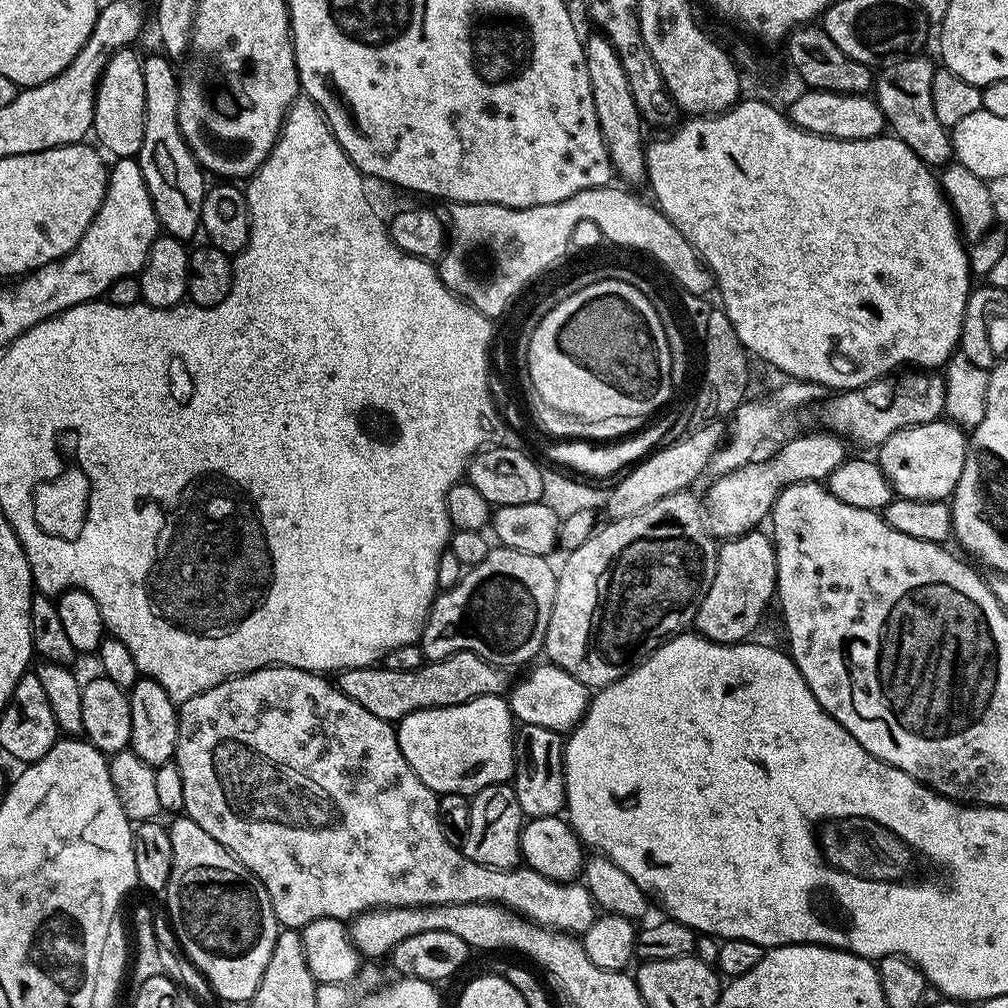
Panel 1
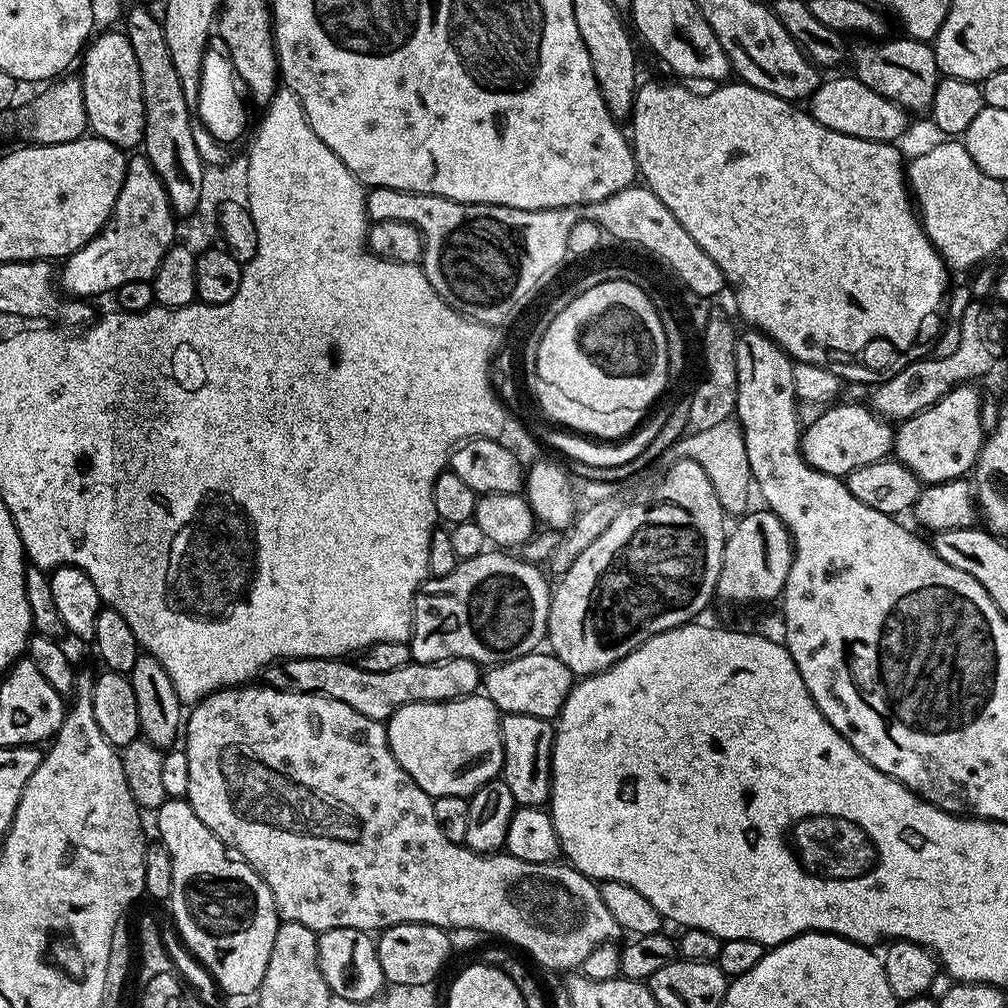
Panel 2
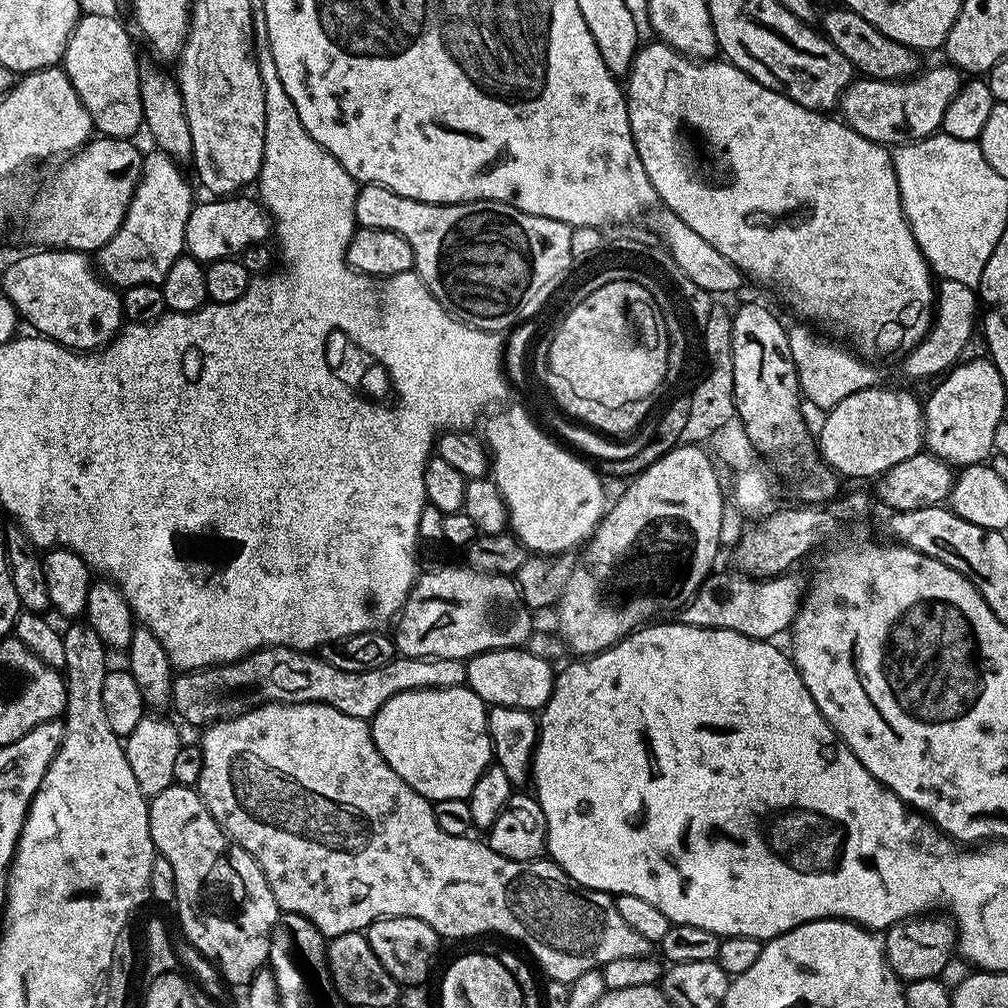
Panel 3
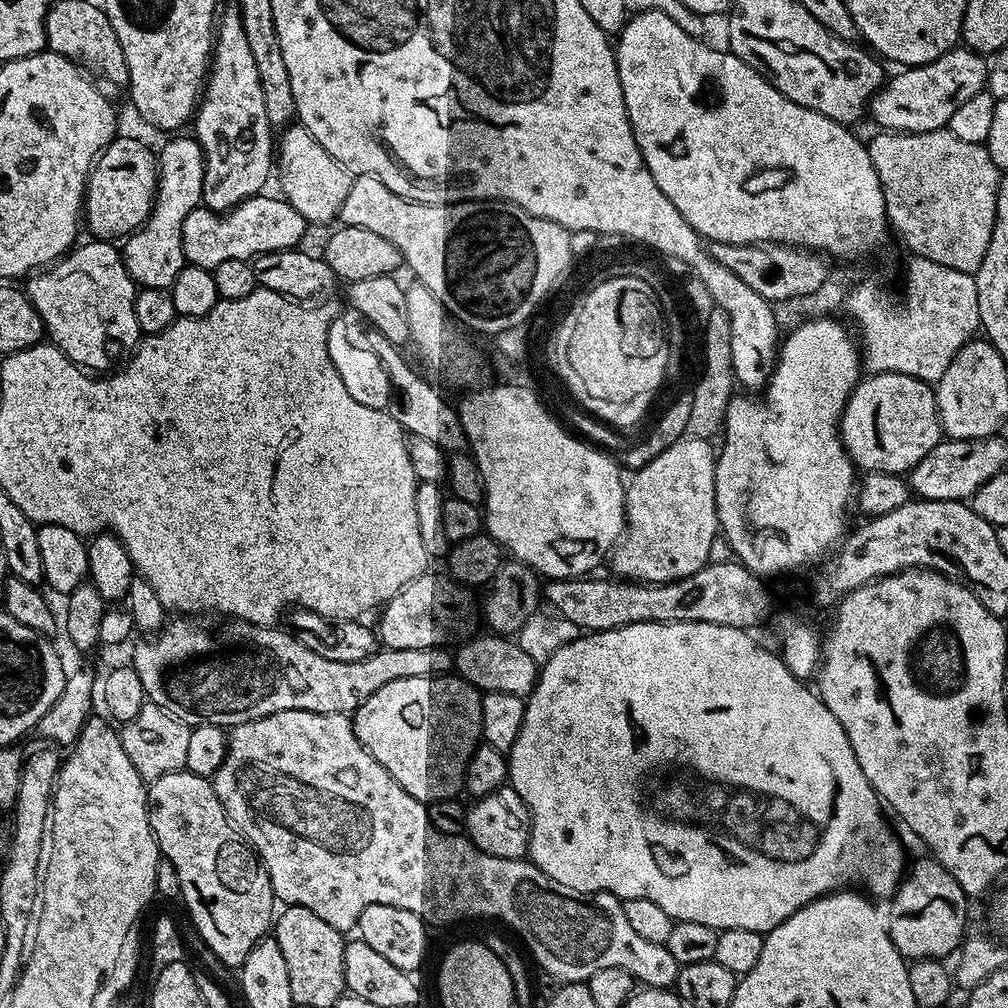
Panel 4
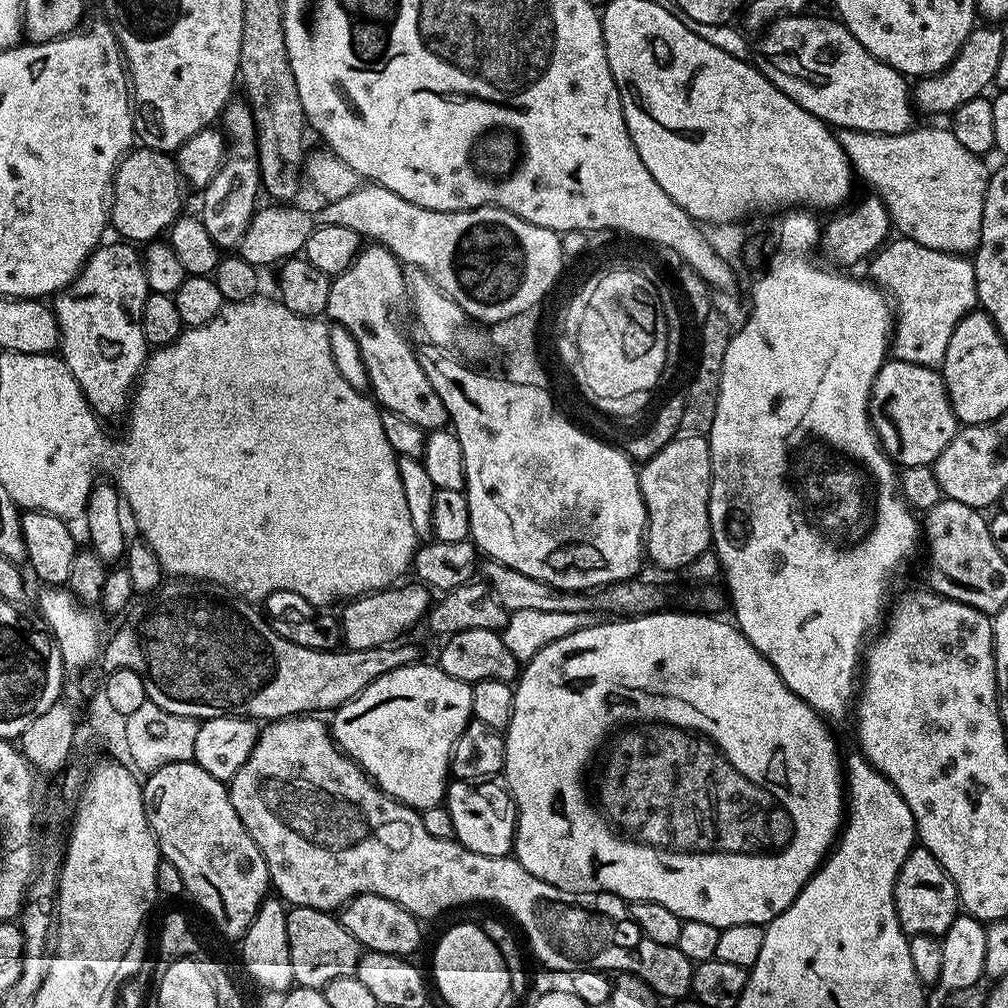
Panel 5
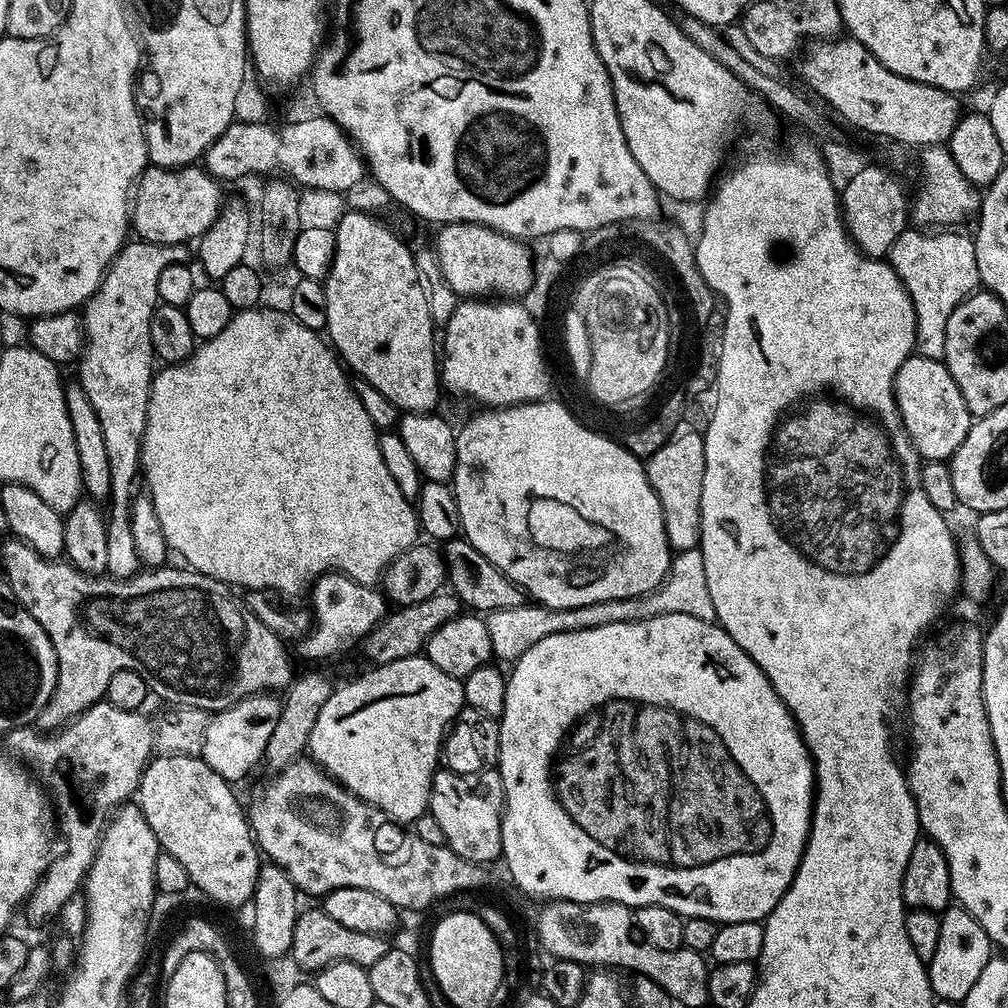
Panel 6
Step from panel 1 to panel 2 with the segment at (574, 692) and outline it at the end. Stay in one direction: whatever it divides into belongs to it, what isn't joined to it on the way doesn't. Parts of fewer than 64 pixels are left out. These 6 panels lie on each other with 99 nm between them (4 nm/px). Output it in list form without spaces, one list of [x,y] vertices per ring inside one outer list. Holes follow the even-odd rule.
[[[537,650],[522,658],[514,658],[507,660],[504,664],[489,667],[482,676],[482,692],[483,695],[491,698],[494,706],[500,709],[501,713],[530,714],[534,718],[552,720],[559,716],[572,690],[573,683],[572,671],[557,656],[552,655],[551,651],[548,650]]]

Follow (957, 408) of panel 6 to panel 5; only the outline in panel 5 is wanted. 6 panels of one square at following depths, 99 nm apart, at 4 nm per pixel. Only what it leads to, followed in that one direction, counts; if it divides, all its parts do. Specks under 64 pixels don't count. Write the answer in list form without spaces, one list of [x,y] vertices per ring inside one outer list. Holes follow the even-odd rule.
[[[895,358],[885,360],[878,370],[872,387],[870,415],[880,447],[897,465],[906,468],[935,465],[938,454],[950,446],[958,431],[943,375],[937,369],[914,366],[914,362]]]

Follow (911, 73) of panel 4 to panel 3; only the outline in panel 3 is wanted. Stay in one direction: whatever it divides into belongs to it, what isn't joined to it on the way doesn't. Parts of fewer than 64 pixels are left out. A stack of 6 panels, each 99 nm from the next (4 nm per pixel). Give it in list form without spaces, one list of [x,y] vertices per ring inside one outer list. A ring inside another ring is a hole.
[[[941,62],[937,68],[927,68],[925,67],[915,76],[902,80],[853,79],[848,89],[840,95],[839,115],[844,123],[848,124],[862,138],[885,146],[910,144],[939,133],[942,118],[946,118],[946,106],[950,106],[950,98],[954,98],[954,94],[958,94],[960,89],[962,73],[959,68],[954,68],[947,62]]]

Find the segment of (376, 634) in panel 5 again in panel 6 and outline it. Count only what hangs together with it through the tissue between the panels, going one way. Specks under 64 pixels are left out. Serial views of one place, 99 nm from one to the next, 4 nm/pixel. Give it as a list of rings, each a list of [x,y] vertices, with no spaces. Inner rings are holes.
[[[324,572],[317,580],[313,580],[310,589],[311,596],[310,611],[314,623],[310,633],[301,639],[294,648],[295,655],[297,657],[300,655],[304,660],[328,660],[331,656],[336,656],[339,652],[354,647],[355,644],[357,647],[363,641],[364,636],[370,634],[370,630],[374,630],[374,626],[378,626],[380,619],[388,615],[390,611],[389,601],[379,587],[359,584],[357,580],[351,580],[340,572]]]

